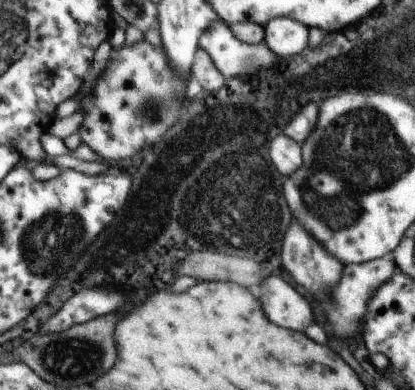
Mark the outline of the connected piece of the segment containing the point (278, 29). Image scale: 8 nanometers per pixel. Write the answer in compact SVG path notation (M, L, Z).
M273 18L264 31L264 43L278 57L291 58L308 47L310 28L292 18Z

